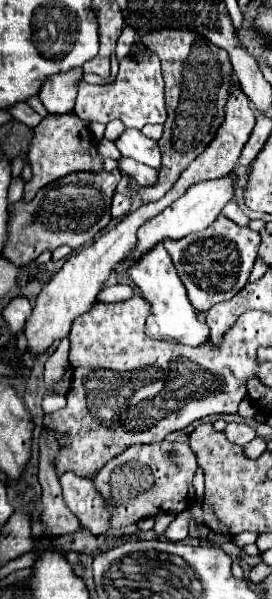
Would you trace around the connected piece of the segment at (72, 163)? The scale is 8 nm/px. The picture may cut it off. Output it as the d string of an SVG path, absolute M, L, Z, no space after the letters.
M48 114L42 122L34 128L34 140L30 144L30 164L34 164L34 176L24 186L24 200L32 200L40 188L46 184L60 180L74 172L100 172L104 158L98 154L96 142L92 138L72 140L72 126L70 114Z

